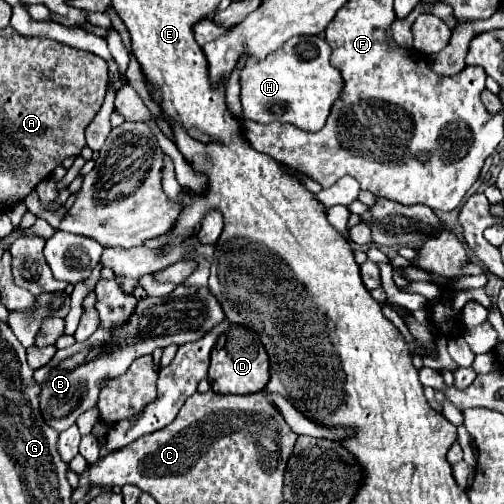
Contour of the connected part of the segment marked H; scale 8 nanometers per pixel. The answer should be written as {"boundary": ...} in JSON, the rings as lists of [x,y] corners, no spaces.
{"boundary":[[[318,35],[288,39],[266,59],[248,59],[242,69],[242,115],[256,123],[292,123],[304,131],[320,131],[326,125],[334,99],[342,95],[342,75],[330,65],[330,45]]]}

